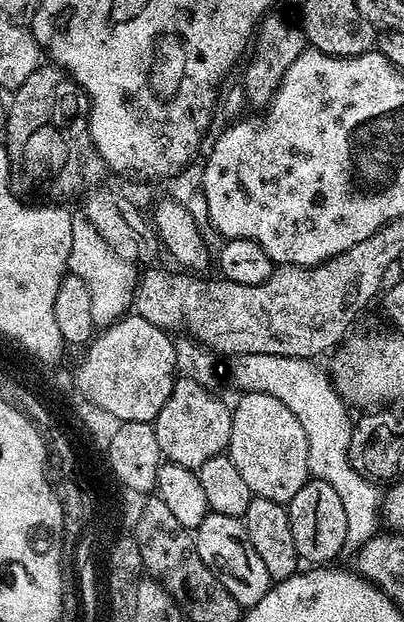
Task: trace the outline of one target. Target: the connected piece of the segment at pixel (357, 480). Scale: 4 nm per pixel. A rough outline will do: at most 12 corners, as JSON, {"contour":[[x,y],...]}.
{"contour":[[240,354],[243,392],[277,396],[309,468],[344,506],[354,557],[378,533],[381,490],[349,460],[353,418],[310,358]]}

